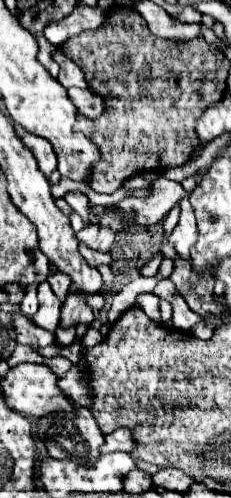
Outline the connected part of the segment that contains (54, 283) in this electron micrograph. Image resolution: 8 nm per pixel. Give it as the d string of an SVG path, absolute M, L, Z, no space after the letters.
M60 271L50 273L48 283L50 283L52 291L56 293L56 297L58 297L60 301L64 301L64 297L70 293L70 285L72 285L72 281L68 281L68 277L66 277L64 273L60 273Z

